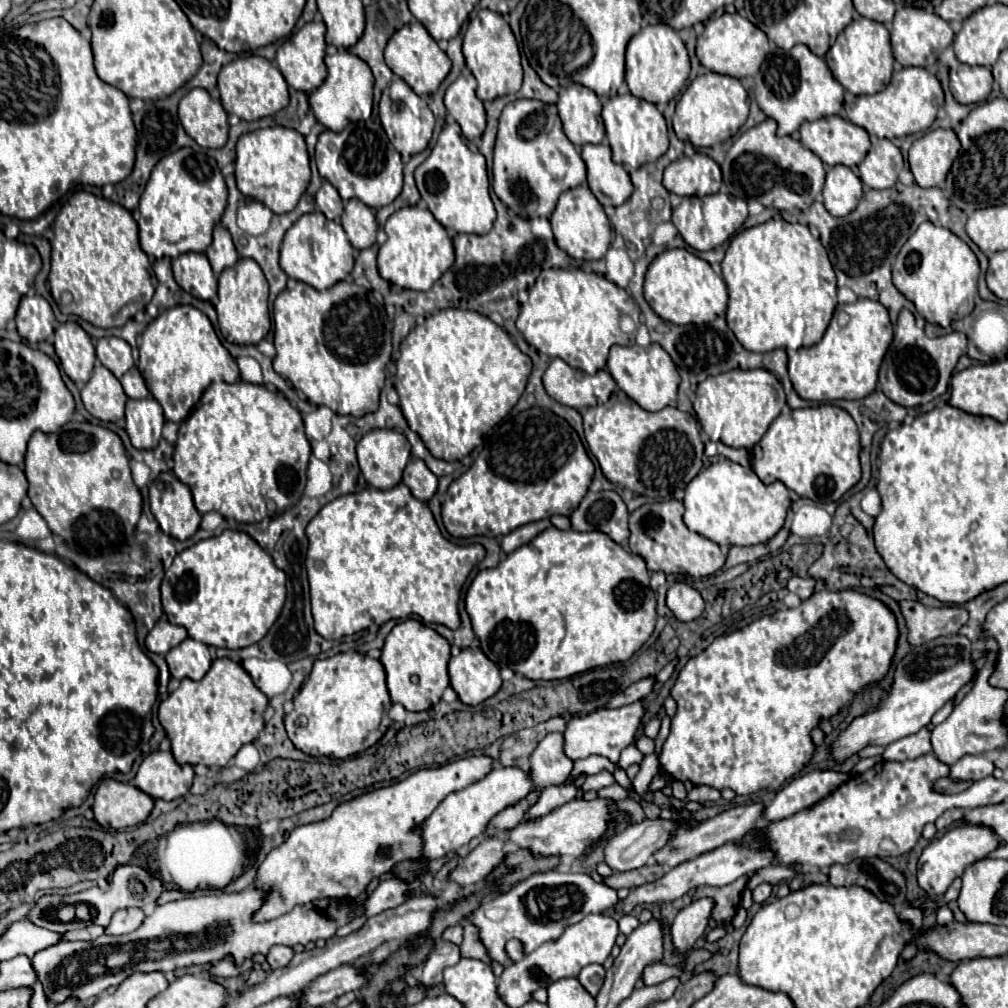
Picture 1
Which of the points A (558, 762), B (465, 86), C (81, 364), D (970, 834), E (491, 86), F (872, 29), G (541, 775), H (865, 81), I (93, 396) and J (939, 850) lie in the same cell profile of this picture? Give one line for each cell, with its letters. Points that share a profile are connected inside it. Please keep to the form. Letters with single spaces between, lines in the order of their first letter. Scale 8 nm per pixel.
A G
B
C
D J
E
F H
I

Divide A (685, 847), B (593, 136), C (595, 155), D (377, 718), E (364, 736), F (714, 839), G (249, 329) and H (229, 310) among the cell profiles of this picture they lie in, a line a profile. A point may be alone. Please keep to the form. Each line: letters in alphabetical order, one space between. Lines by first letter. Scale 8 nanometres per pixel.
A F
B
C
D E
G H

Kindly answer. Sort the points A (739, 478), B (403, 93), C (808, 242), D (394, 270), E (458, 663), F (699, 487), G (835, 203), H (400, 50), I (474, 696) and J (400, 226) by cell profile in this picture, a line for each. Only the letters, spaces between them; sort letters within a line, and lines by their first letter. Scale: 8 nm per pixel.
A F
B
C
D J
E I
G
H

